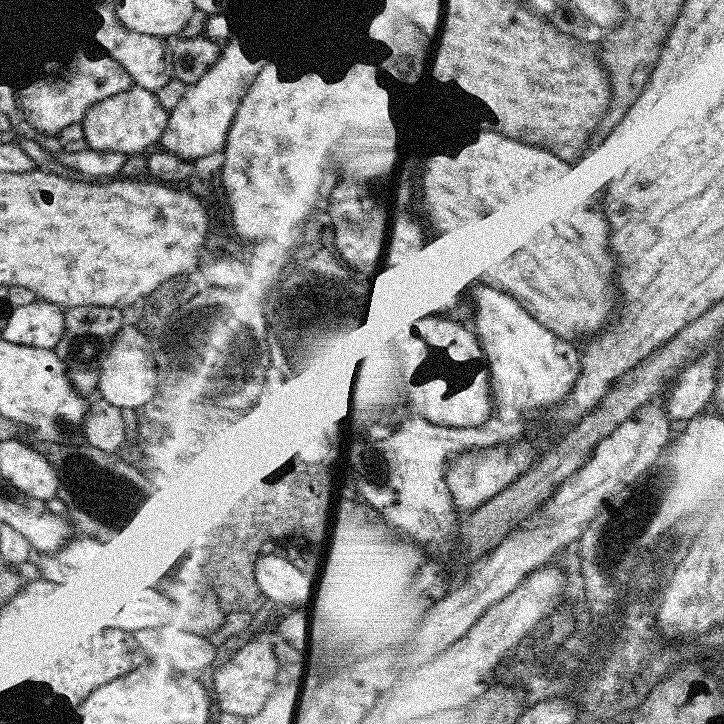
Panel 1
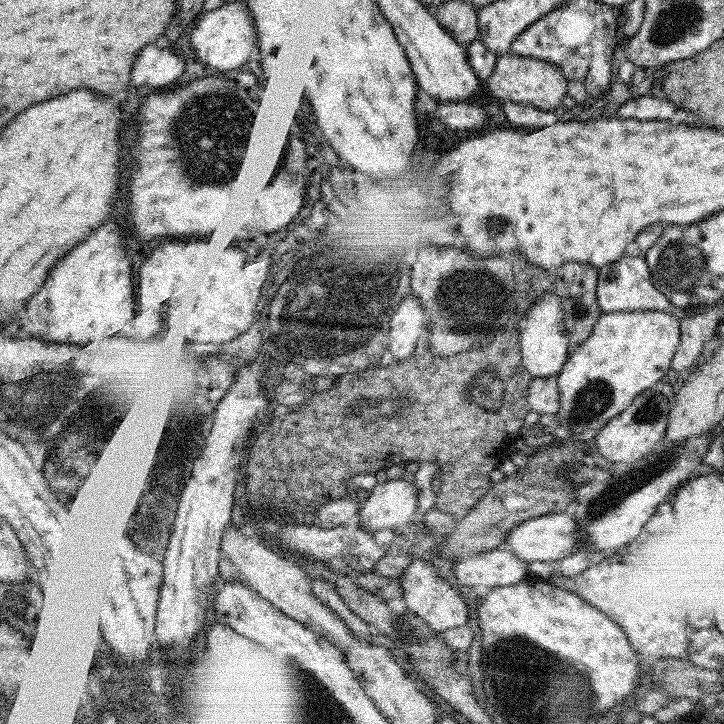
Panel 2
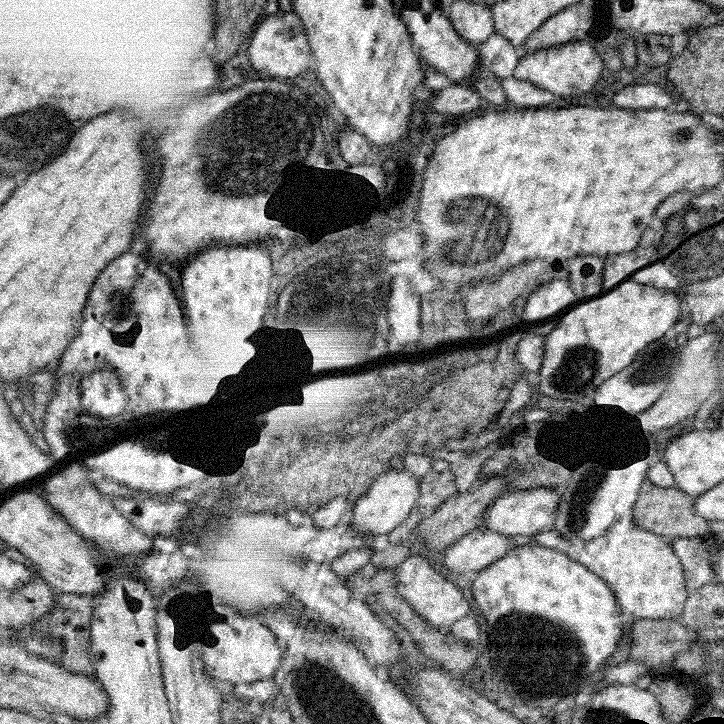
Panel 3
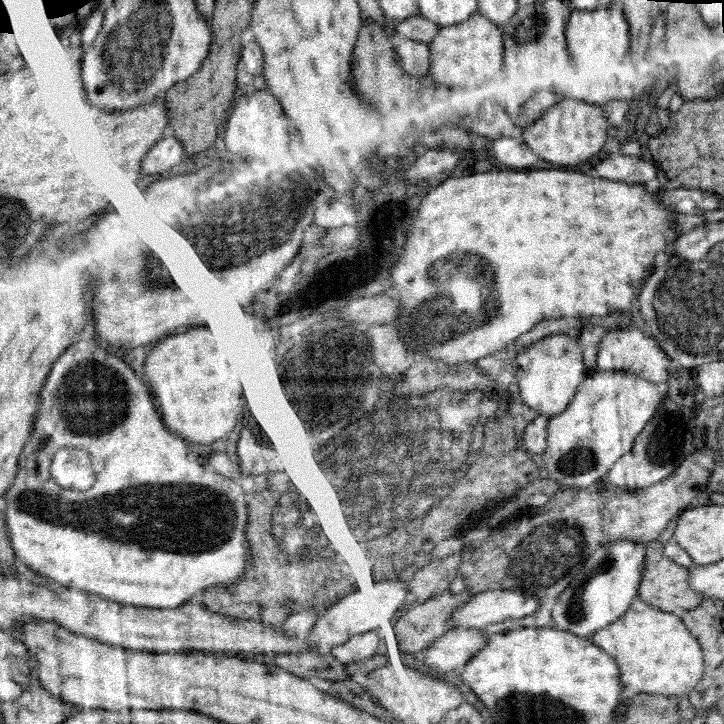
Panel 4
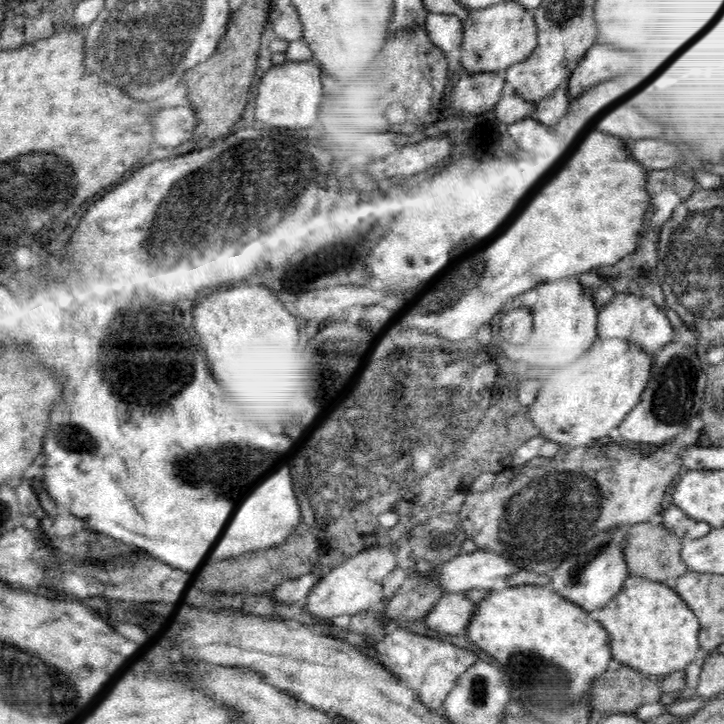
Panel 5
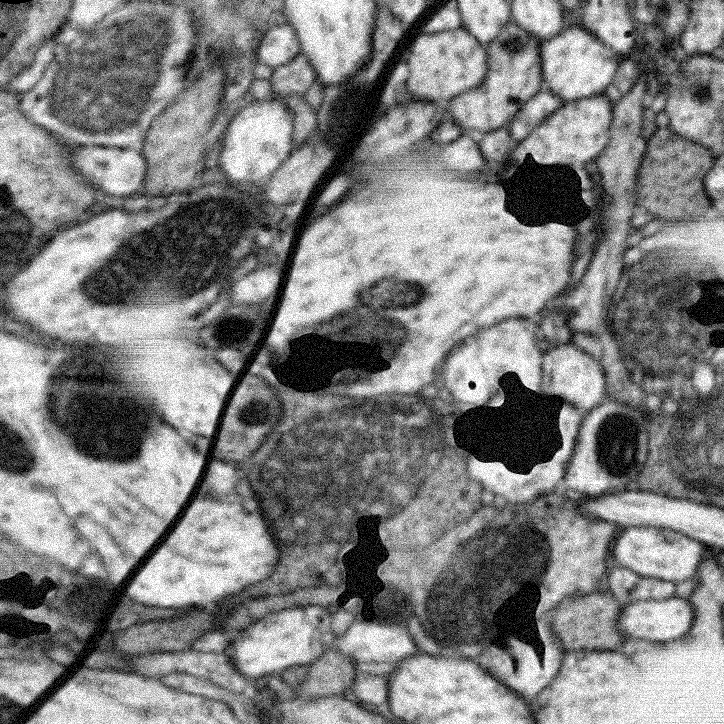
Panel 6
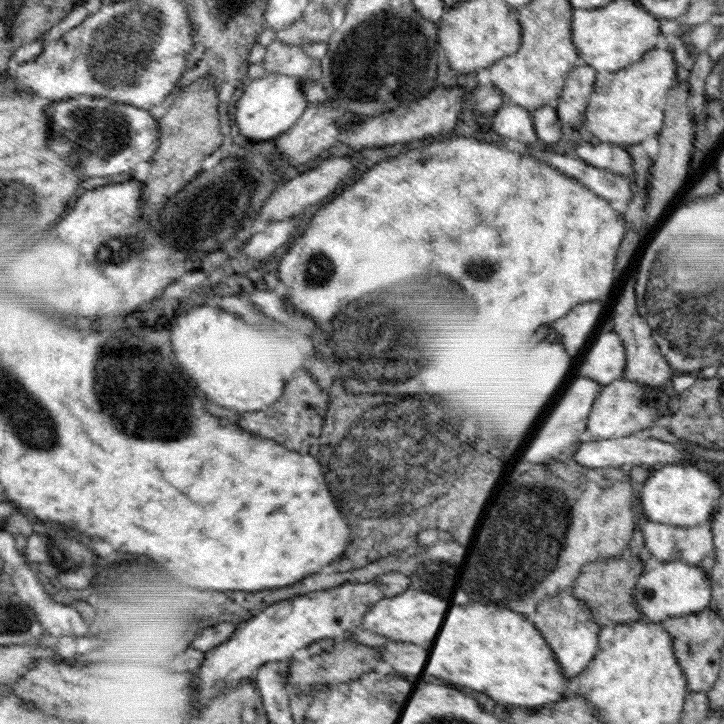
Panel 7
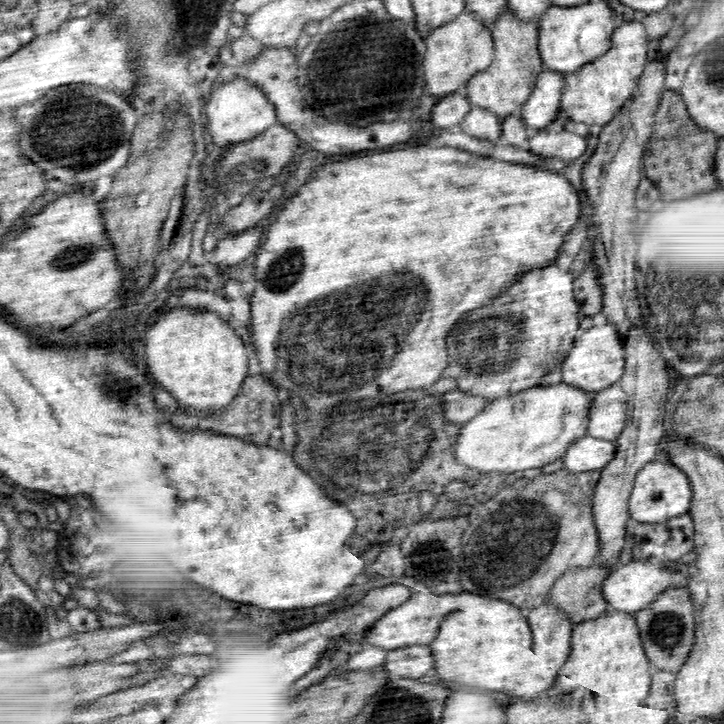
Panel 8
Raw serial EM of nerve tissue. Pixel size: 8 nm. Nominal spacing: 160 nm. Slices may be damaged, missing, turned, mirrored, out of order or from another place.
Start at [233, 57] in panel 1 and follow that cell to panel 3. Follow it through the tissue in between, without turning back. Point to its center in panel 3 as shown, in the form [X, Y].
[430, 29]

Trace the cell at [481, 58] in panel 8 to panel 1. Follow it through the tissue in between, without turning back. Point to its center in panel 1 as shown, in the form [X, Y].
[148, 1]

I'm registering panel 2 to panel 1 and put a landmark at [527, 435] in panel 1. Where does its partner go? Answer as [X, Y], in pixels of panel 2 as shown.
[124, 337]

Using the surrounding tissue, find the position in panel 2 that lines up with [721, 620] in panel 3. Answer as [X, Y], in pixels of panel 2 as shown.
[718, 668]

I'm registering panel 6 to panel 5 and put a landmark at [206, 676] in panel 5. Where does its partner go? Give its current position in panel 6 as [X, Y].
[163, 709]

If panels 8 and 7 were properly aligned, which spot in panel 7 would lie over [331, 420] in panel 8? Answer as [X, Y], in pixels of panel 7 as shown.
[361, 435]

